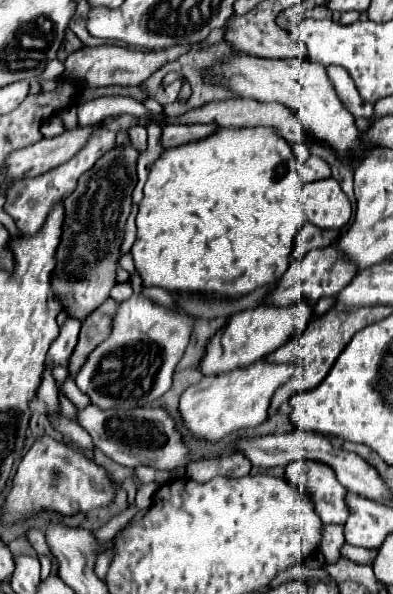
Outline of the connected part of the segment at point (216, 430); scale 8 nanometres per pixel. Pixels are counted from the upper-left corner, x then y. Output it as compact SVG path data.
M256 361L248 367L234 369L222 375L206 375L200 383L184 389L180 397L180 413L186 427L208 441L218 441L238 429L258 427L268 419L268 407L274 391L282 387L296 373L294 365Z

